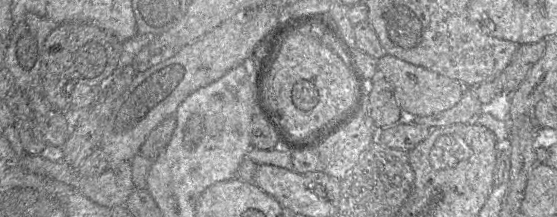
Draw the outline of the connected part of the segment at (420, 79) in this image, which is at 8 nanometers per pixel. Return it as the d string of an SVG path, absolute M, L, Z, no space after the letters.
M389 54L377 59L377 70L393 85L398 104L408 118L431 116L448 110L460 101L465 91L465 85L457 80L412 65Z

